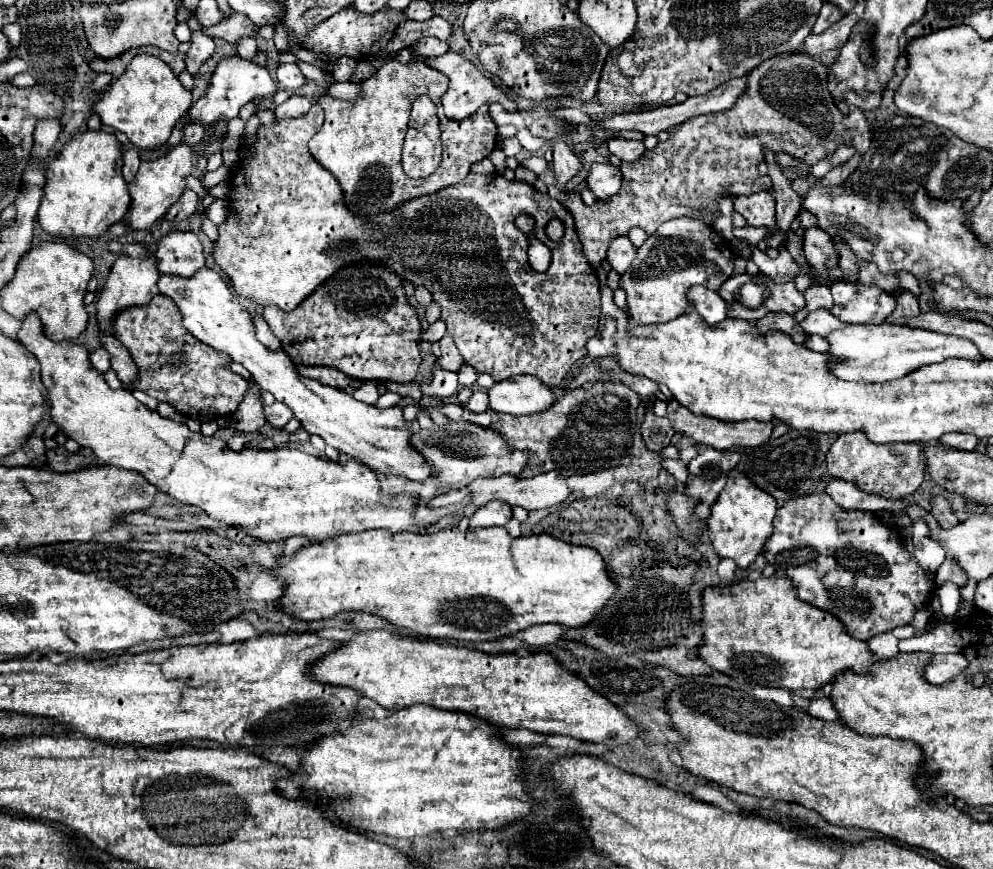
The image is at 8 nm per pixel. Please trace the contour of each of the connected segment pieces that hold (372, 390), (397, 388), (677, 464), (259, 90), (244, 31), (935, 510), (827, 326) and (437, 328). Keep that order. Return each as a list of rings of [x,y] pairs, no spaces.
[[[369,380],[369,382],[363,382],[357,390],[355,390],[355,394],[353,394],[357,400],[361,400],[361,402],[369,402],[369,404],[375,404],[377,402],[377,398],[379,398],[379,388],[377,388],[377,382],[373,382],[373,380]]]
[[[389,382],[389,390],[391,392],[399,392],[399,394],[405,394],[405,396],[411,396],[413,400],[419,400],[421,398],[421,388],[413,384],[397,384],[397,382]]]
[[[665,459],[662,463],[666,469],[676,480],[685,483],[688,478],[687,465],[680,459]]]
[[[227,56],[221,58],[213,76],[209,78],[209,88],[205,92],[203,98],[199,98],[191,108],[189,108],[189,120],[201,124],[205,130],[209,130],[217,120],[225,118],[231,120],[239,114],[241,106],[245,106],[249,100],[255,100],[259,94],[261,96],[275,96],[277,92],[277,84],[271,80],[267,68],[253,64],[249,60],[243,60],[239,56]]]
[[[233,12],[229,18],[221,20],[219,26],[213,26],[207,32],[207,36],[223,38],[231,44],[237,44],[241,38],[247,38],[247,36],[253,36],[253,34],[255,34],[253,22],[245,14],[239,14],[239,12]]]
[[[933,496],[931,498],[931,514],[937,518],[937,522],[943,528],[949,528],[949,526],[959,522],[957,516],[953,514],[953,510],[951,510],[951,504],[943,496]]]
[[[815,310],[811,312],[803,322],[801,322],[801,328],[807,332],[807,334],[819,334],[819,336],[827,336],[829,332],[835,332],[837,328],[843,328],[847,324],[841,324],[829,310]]]
[[[437,320],[435,324],[431,324],[425,332],[423,332],[423,340],[427,342],[439,342],[445,334],[445,322],[443,320]]]

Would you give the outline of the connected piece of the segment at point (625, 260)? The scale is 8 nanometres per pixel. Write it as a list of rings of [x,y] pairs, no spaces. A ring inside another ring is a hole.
[[[627,236],[615,238],[607,250],[607,262],[611,264],[613,270],[617,270],[619,274],[625,274],[625,270],[631,266],[631,262],[637,256],[637,248],[631,244],[631,240]]]

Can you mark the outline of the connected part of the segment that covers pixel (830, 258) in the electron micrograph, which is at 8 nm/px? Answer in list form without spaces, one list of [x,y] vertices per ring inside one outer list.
[[[811,226],[805,228],[805,236],[803,236],[803,250],[805,250],[805,258],[807,262],[819,272],[819,276],[827,278],[831,268],[839,266],[839,254],[835,252],[835,246],[829,238],[829,234],[825,234],[821,228]]]

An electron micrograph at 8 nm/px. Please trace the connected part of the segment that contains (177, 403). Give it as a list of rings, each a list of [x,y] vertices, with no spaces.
[[[157,294],[147,306],[127,308],[117,314],[113,322],[127,322],[127,350],[131,352],[135,364],[139,364],[139,390],[159,402],[169,402],[187,418],[197,422],[217,420],[237,410],[247,392],[247,380],[231,372],[229,358],[225,354],[185,332],[181,312],[177,314],[171,298]]]

